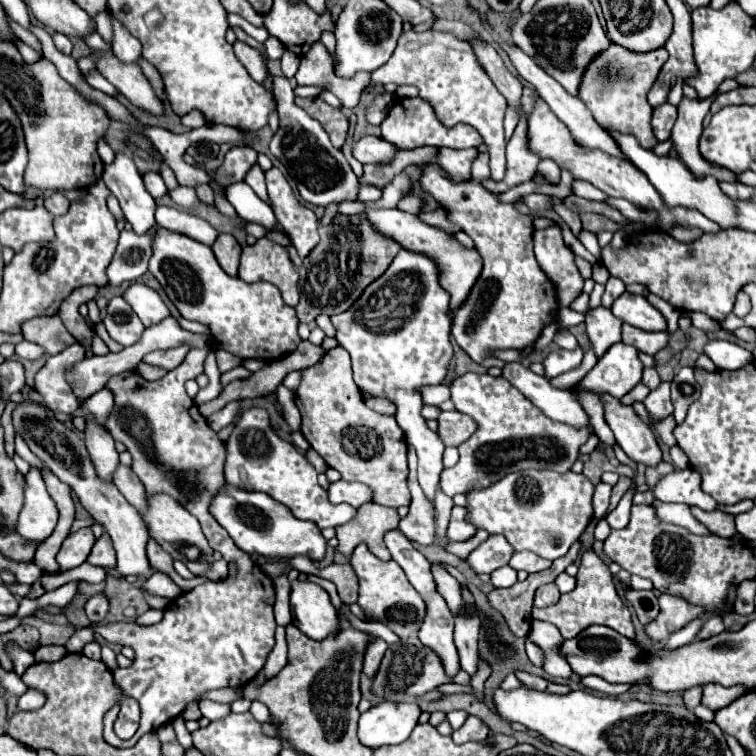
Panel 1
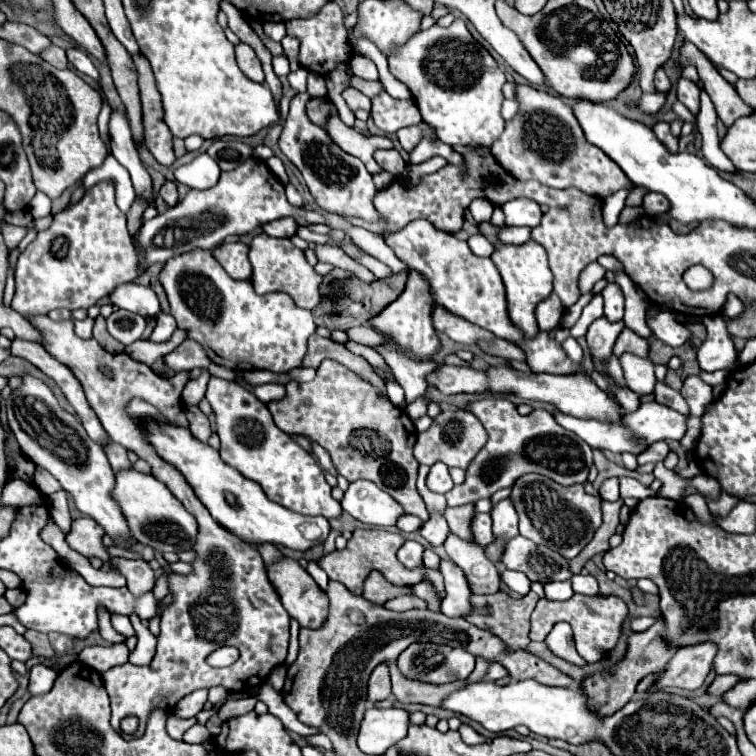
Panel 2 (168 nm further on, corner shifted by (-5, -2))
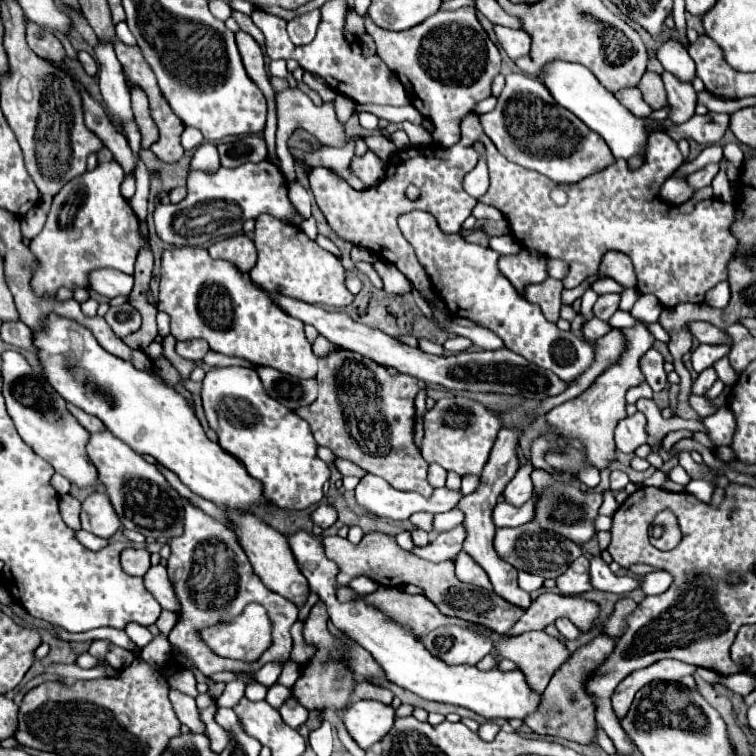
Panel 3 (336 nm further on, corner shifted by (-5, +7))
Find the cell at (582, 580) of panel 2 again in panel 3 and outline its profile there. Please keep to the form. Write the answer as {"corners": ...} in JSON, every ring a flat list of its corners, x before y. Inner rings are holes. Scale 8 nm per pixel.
{"corners":[[601,557,591,559,591,585,601,591,611,591,611,593,629,593,639,587,639,579,633,579,629,575,615,575,611,573,609,565]]}

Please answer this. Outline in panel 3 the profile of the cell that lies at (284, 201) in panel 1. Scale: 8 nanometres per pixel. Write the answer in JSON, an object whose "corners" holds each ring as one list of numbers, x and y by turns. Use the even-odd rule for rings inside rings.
{"corners":[[377,259,377,261,371,263,371,265,373,265,373,269,379,273,379,277,381,277,383,287,385,287,387,293,401,295,401,293,411,291,411,285,409,285,407,277,405,277,397,267,393,269,393,265,389,265,387,261,381,261,381,259]]}

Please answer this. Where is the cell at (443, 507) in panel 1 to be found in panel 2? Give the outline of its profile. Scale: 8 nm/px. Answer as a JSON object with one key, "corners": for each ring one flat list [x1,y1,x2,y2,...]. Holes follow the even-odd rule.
{"corners":[[449,534,443,546,447,556,463,570,473,594,495,594,499,590,499,570,489,558,485,558,481,546,461,542,455,534]]}

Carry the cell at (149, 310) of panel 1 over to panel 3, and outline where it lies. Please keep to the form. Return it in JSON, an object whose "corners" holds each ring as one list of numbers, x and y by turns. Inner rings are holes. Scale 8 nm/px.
{"corners":[[97,269,89,277,89,285,91,289,105,295,107,299,119,297,119,295,127,297,133,289,133,275,125,275,117,269]]}

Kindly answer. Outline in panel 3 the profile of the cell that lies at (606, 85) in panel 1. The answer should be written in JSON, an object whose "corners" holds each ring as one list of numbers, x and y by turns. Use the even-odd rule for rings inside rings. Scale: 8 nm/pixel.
{"corners":[[667,71,661,75,661,78,667,95,667,103,670,106,669,119,677,125,685,123,695,113,695,105,697,105,695,103,697,93,693,85,683,85]]}

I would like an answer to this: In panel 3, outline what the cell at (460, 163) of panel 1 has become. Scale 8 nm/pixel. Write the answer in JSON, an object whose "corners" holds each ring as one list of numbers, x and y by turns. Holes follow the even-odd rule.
{"corners":[[357,105,355,111,371,111,375,113,379,119,385,119,388,122,399,124,404,121,411,121,415,125,423,127,423,117,421,113,417,113,417,109,413,109,413,105,407,107,375,107,375,105]]}

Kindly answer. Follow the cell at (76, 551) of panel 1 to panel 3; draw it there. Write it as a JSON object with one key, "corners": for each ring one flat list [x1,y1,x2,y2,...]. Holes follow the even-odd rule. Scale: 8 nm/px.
{"corners":[[95,491,83,501,81,529,89,531,97,537,111,539,119,527,121,527,121,521,105,493]]}

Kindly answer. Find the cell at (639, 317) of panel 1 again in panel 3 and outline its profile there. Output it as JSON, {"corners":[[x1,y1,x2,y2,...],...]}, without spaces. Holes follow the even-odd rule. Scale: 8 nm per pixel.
{"corners":[[693,321,687,325,687,329,695,339,699,339,699,343,731,343,723,329,717,329,707,321]]}

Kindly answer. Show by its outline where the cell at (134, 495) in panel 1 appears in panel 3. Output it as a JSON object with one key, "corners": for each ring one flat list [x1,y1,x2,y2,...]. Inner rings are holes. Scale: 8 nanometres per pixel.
{"corners":[[67,405,67,409,77,417,77,421,81,421,83,423,83,427,89,431,89,433,101,433,101,431,105,431,107,427,103,425,103,421,99,421,97,417,93,417,93,415,89,415,89,413,85,413,83,409,79,409,79,407,75,407,75,405]]}

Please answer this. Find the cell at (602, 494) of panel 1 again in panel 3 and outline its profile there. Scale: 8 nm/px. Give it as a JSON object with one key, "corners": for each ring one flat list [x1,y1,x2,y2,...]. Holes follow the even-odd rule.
{"corners":[[611,471,609,483,611,483,611,491,621,491,621,489,625,489,625,485,629,483,629,477,627,477,627,473,623,473,623,471]]}

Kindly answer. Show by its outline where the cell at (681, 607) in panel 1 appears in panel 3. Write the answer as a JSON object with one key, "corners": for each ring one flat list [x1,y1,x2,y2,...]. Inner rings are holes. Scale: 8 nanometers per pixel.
{"corners":[[609,635,595,637,589,645,577,649,569,661,553,675,545,689,545,701,543,709,535,715,529,715,525,723,539,735,553,735,553,737,563,737,569,741,577,741,583,745,595,743,597,737,597,721,595,721,595,701,585,689,585,679,593,675,593,669,597,669,609,653,613,653,617,639]]}

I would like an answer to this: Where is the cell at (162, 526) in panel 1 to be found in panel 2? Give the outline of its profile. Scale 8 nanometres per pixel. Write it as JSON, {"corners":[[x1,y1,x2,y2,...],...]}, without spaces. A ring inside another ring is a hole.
{"corners":[[133,466,119,470,115,474,115,488,113,488,113,500,119,504,127,526,131,530,131,536,145,546,155,548,157,552,181,552,191,550,193,542,197,540,197,524,193,522,193,516,173,498,169,488,159,482,151,474,143,474,135,470]]}

